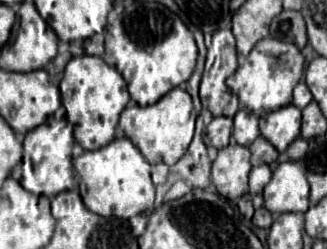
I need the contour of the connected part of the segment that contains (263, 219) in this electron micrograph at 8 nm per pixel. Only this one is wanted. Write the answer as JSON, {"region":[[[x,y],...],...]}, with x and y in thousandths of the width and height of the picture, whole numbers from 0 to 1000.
{"region":[[[795,835],[795,843],[783,843],[783,851],[777,851],[771,892],[777,892],[783,908],[795,908],[795,916],[820,924],[820,916],[832,908],[832,859],[826,859],[813,835]]]}

